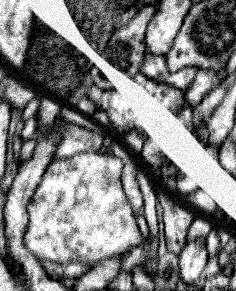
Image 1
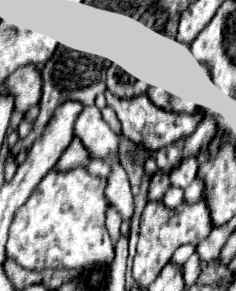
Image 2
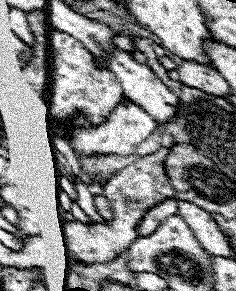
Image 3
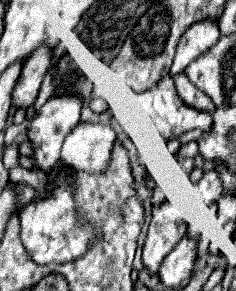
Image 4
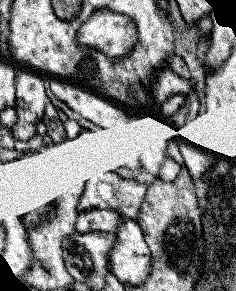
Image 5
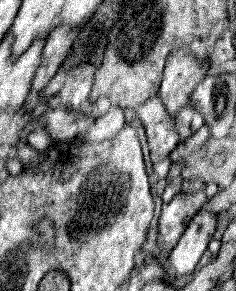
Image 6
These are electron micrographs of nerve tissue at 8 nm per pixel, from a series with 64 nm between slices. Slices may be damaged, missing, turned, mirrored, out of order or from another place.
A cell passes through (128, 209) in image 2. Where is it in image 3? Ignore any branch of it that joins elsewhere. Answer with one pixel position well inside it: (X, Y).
(125, 127)

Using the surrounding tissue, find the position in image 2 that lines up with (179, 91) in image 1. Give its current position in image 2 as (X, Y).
(177, 112)

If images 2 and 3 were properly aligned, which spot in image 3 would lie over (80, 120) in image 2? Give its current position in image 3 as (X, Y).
(149, 114)

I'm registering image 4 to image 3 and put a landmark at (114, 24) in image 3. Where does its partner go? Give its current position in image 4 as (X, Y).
(0, 176)

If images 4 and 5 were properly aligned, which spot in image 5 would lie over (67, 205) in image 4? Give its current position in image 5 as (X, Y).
(109, 73)

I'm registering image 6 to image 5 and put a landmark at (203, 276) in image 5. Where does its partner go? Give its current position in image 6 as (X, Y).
(145, 0)

